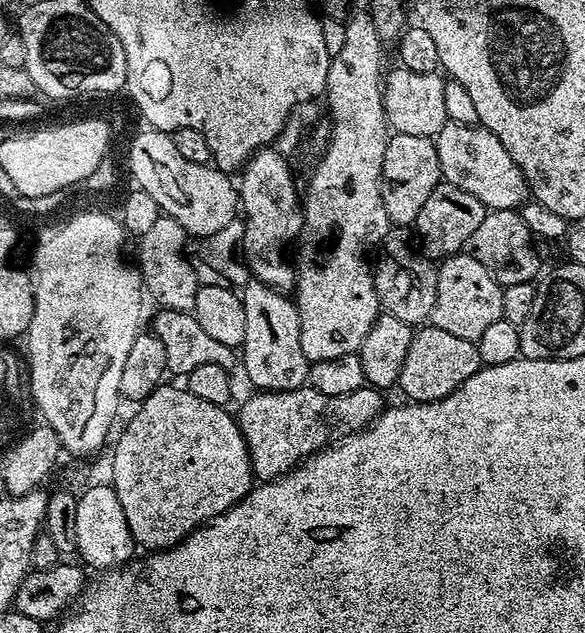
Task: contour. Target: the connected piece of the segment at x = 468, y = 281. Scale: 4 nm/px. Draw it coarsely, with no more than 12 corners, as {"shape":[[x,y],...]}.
{"shape":[[467,251],[439,261],[431,327],[477,340],[504,288]]}

